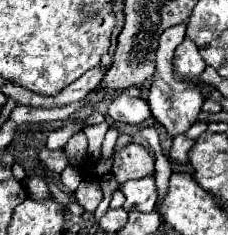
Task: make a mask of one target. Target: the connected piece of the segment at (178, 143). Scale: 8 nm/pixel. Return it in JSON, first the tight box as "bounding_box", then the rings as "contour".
{"bounding_box":[169,134,195,164],"contour":[[[183,134],[175,136],[175,138],[173,138],[173,146],[171,146],[169,158],[175,160],[175,162],[179,162],[179,164],[185,164],[185,162],[187,162],[187,152],[189,152],[189,148],[193,146],[193,142],[195,142],[195,140],[185,138]]]}

